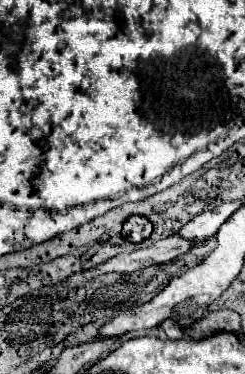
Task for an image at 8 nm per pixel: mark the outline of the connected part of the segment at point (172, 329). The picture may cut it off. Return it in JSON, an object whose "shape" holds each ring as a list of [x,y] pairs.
{"shape":[[[165,320],[165,322],[161,322],[161,328],[163,328],[163,332],[167,334],[167,338],[171,338],[171,340],[179,340],[179,338],[183,338],[183,330],[181,330],[181,326],[177,326],[177,322],[173,322],[173,320]]]}

